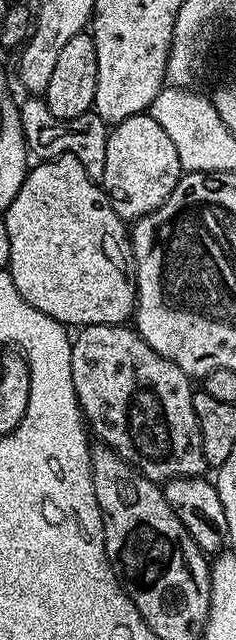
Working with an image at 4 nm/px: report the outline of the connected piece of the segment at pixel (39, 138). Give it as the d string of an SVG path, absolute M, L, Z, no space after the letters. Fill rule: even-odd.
M29 95L20 102L21 118L23 119L23 135L30 154L37 159L70 156L79 159L83 171L95 182L103 179L103 163L107 159L107 139L109 129L107 122L96 113L90 111L75 119L59 119L51 115L44 100L37 95Z

